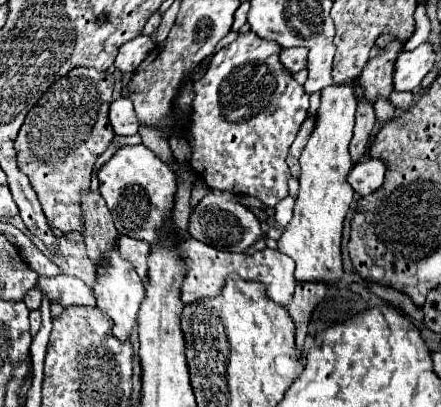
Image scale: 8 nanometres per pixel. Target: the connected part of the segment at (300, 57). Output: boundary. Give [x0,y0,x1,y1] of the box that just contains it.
[281,47,307,73]

